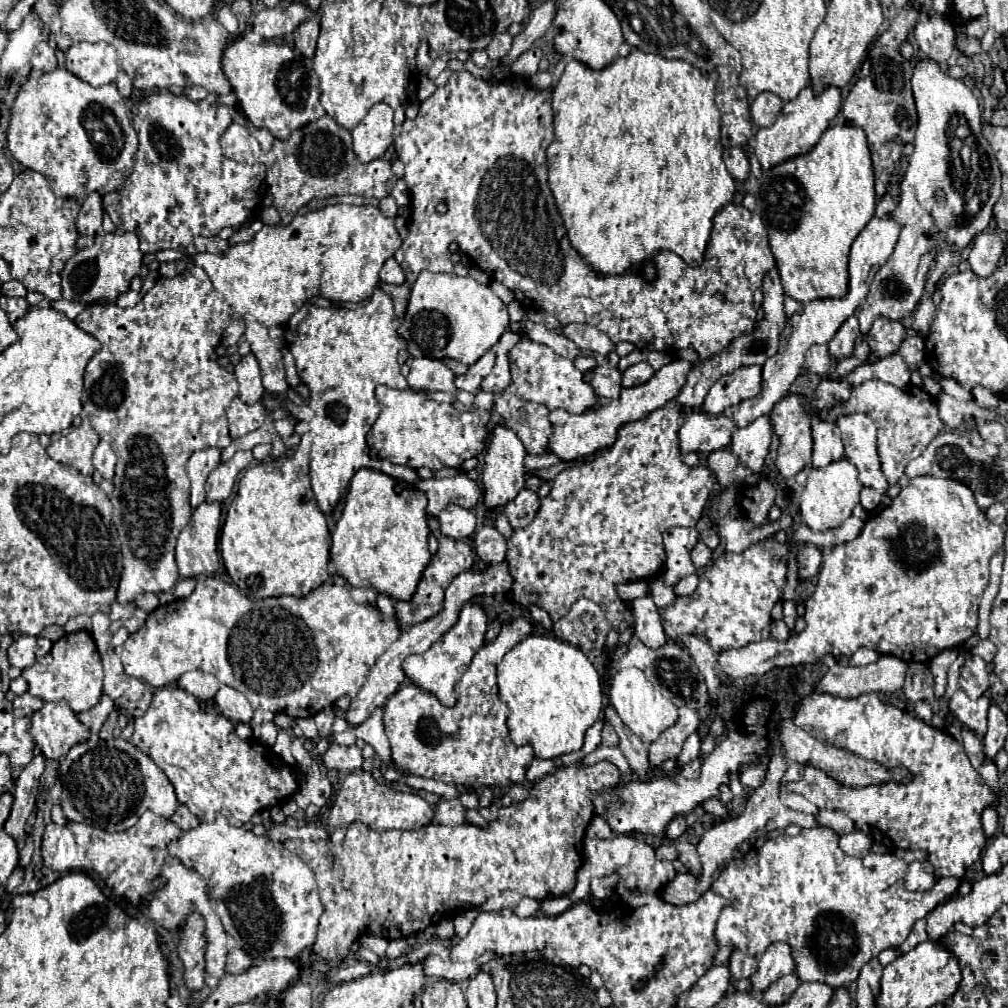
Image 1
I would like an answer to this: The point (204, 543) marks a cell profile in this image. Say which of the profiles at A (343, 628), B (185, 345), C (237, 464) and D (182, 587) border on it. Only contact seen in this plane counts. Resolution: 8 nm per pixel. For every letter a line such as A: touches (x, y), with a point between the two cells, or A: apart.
A: touches (206, 576)
B: touches (175, 544)
C: touches (214, 502)
D: touches (187, 577)

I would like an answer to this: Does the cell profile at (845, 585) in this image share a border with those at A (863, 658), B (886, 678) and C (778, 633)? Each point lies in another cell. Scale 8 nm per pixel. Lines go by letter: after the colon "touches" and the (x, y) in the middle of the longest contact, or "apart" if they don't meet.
A: touches (868, 648)
B: touches (897, 657)
C: touches (780, 640)

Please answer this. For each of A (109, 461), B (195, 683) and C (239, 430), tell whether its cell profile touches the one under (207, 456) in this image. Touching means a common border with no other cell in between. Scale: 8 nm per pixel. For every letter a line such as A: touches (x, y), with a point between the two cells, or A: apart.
A: apart
B: apart
C: apart

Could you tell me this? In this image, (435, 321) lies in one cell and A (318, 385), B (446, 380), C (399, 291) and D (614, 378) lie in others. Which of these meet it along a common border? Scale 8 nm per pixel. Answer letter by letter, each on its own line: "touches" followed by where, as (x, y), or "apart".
A: touches (400, 333)
B: touches (419, 356)
C: touches (407, 303)
D: apart

